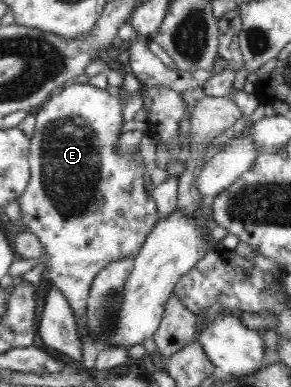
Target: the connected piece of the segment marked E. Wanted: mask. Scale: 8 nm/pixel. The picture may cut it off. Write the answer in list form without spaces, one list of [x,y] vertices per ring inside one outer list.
[[[72,84],[72,86],[66,86],[60,92],[50,97],[50,100],[40,106],[36,110],[36,131],[32,134],[29,149],[29,166],[31,169],[30,182],[26,186],[26,190],[18,196],[17,200],[21,208],[21,217],[18,225],[25,225],[27,227],[26,231],[30,231],[36,234],[36,237],[42,243],[45,248],[45,252],[48,252],[50,259],[47,261],[47,269],[49,271],[50,282],[56,285],[56,288],[65,296],[65,299],[70,303],[72,310],[75,314],[75,319],[77,322],[77,328],[81,330],[83,341],[82,341],[82,362],[83,366],[87,371],[92,370],[96,366],[96,358],[100,350],[96,349],[94,341],[92,341],[92,335],[90,331],[86,331],[84,324],[86,324],[86,304],[88,302],[88,294],[90,294],[92,282],[97,273],[99,273],[103,268],[106,268],[110,263],[118,260],[120,257],[135,257],[141,246],[144,244],[146,238],[150,235],[150,232],[155,228],[157,222],[161,219],[159,216],[159,210],[157,209],[154,197],[145,189],[145,174],[146,165],[144,165],[143,151],[129,153],[128,155],[120,155],[116,151],[115,142],[120,140],[121,128],[124,123],[124,115],[122,115],[123,105],[120,104],[120,100],[116,96],[111,96],[106,89],[97,88],[96,86],[91,86],[90,84]]]

